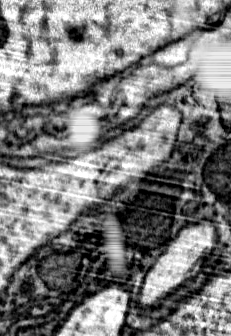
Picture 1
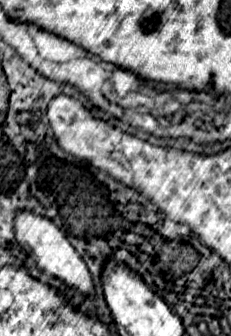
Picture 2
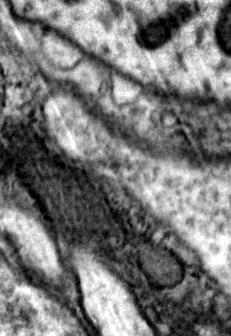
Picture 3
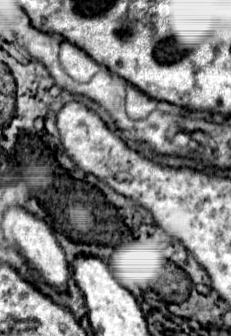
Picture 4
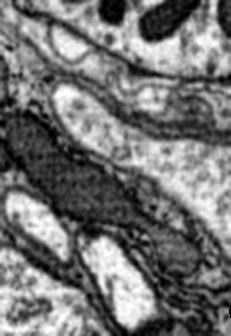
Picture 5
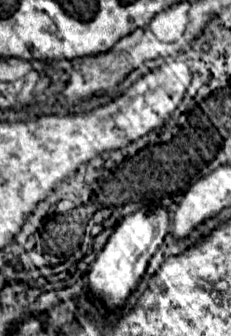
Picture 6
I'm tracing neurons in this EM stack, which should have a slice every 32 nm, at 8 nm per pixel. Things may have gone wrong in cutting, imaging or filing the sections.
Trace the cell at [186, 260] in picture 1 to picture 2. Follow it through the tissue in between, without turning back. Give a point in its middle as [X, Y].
[41, 239]

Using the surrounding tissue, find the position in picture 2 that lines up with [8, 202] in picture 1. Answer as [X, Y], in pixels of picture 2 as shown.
[223, 192]

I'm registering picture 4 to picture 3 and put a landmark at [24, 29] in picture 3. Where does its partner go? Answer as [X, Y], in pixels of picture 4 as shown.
[39, 43]

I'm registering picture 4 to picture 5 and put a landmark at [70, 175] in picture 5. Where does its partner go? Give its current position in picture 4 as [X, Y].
[70, 192]

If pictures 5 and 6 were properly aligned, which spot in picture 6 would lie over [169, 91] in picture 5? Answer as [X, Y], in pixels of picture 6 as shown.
[71, 75]

